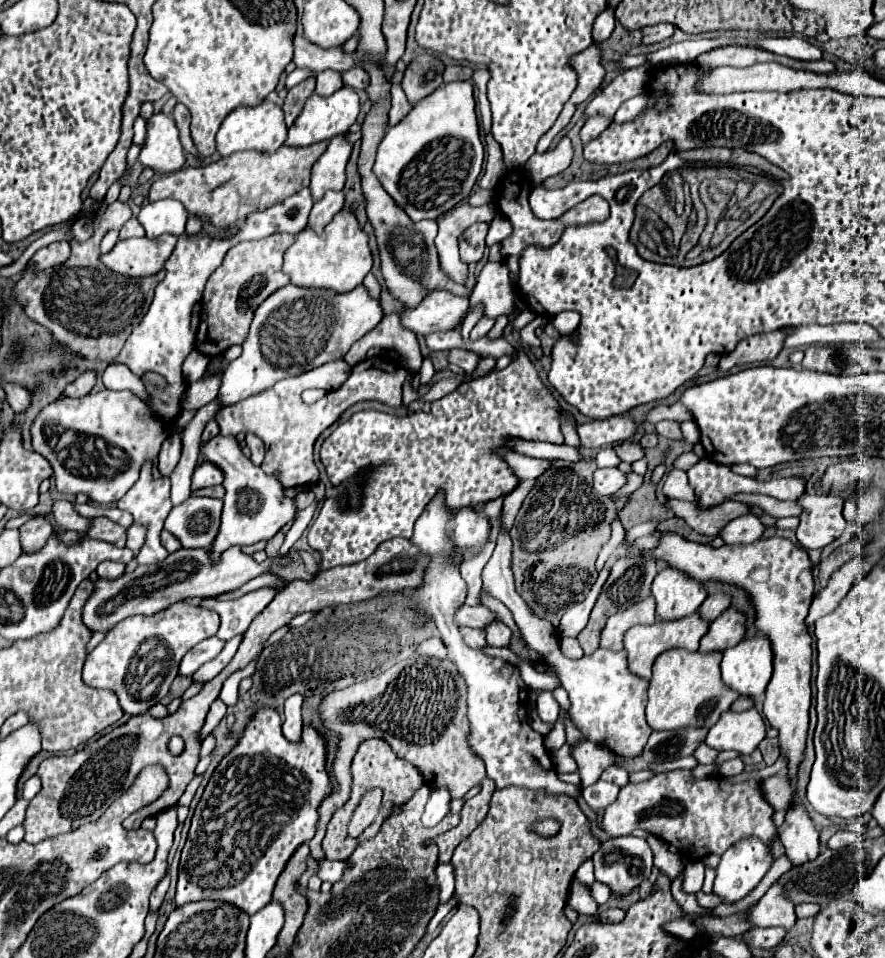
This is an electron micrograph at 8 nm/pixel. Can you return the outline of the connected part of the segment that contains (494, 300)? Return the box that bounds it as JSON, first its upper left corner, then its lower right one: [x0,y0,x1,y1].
[468,262,514,318]

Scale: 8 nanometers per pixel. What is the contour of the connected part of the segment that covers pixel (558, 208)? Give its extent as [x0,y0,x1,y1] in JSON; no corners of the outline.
[529,180,600,218]

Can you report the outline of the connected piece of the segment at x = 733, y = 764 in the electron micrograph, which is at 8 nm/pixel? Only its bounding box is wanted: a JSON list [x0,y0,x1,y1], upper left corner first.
[718,758,744,776]

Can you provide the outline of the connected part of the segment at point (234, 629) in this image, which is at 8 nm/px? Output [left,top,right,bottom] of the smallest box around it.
[202,588,276,640]

